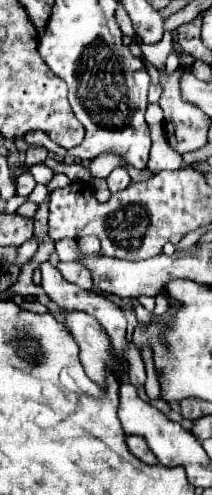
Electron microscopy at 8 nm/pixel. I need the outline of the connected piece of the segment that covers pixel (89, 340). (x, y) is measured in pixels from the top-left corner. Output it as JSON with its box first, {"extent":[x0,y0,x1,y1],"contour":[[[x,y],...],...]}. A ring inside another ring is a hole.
{"extent":[63,311,117,385],"contour":[[[63,311],[63,325],[69,329],[73,339],[79,345],[79,357],[85,367],[85,373],[99,385],[105,383],[105,371],[107,367],[111,369],[113,375],[117,375],[111,355],[109,355],[109,339],[103,327],[99,323],[83,313],[83,311]]]}

